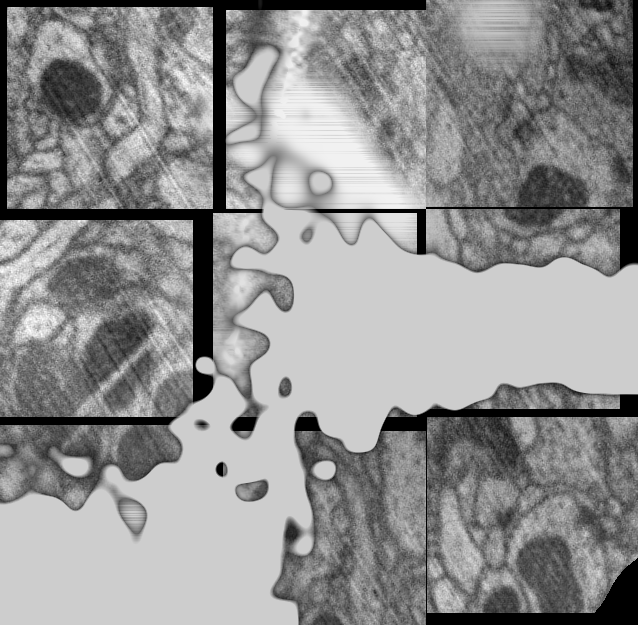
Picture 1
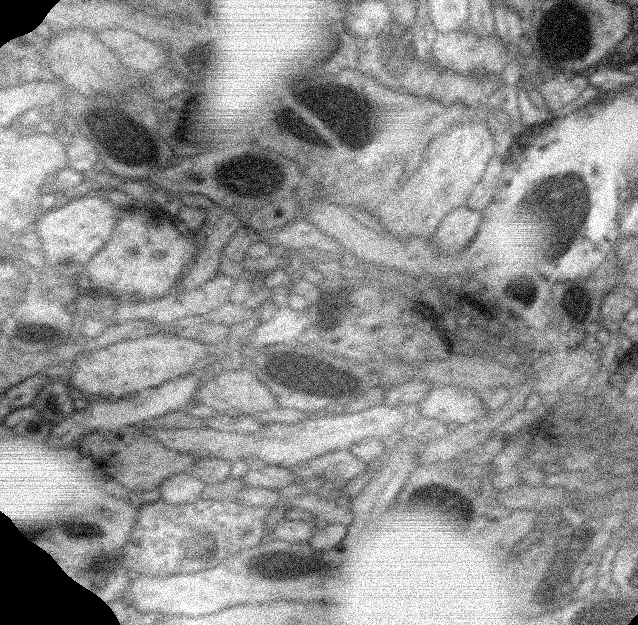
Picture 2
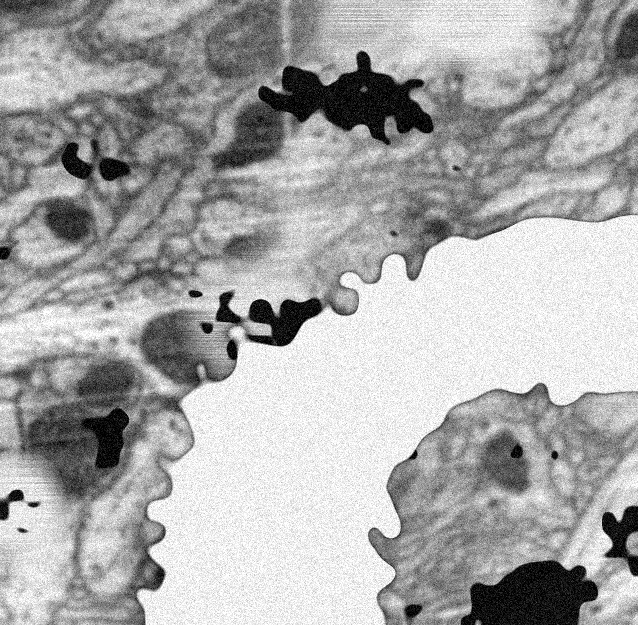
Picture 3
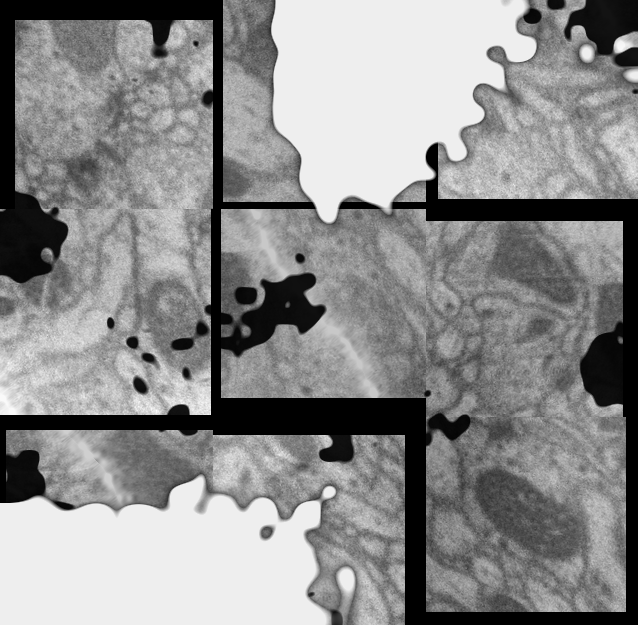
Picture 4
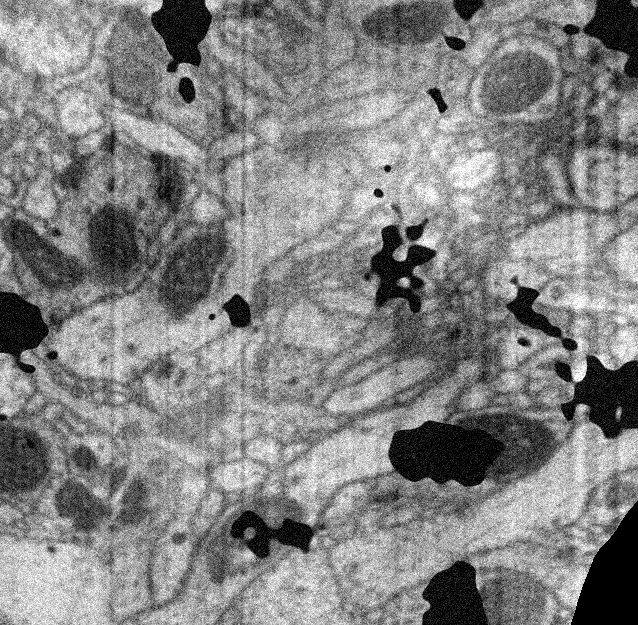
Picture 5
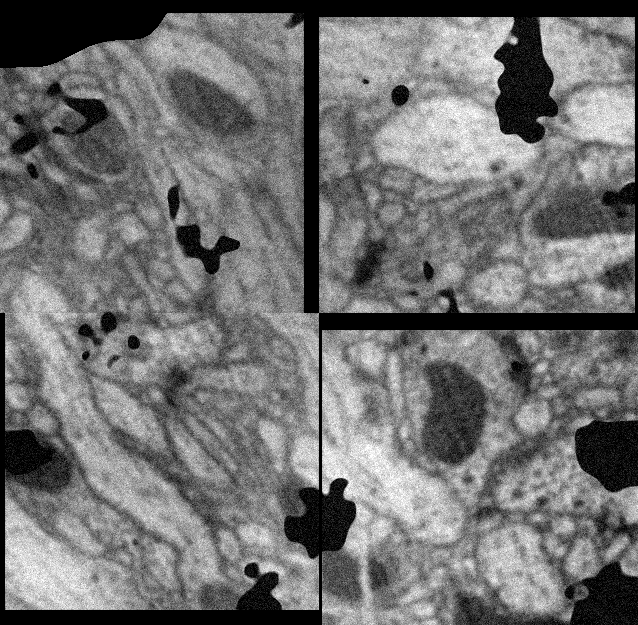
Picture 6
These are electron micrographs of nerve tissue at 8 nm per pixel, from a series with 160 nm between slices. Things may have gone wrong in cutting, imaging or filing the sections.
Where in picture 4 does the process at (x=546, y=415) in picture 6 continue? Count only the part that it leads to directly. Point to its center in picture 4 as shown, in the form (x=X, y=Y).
(x=447, y=345)

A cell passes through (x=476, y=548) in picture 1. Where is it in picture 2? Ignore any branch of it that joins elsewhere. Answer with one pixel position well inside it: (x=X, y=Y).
(x=176, y=394)

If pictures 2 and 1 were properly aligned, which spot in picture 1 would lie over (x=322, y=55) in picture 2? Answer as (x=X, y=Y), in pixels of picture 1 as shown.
(x=65, y=350)

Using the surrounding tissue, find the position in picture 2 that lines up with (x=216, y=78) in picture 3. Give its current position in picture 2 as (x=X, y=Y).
(x=339, y=51)

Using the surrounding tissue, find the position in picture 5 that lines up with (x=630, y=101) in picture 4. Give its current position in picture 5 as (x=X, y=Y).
(x=460, y=211)

